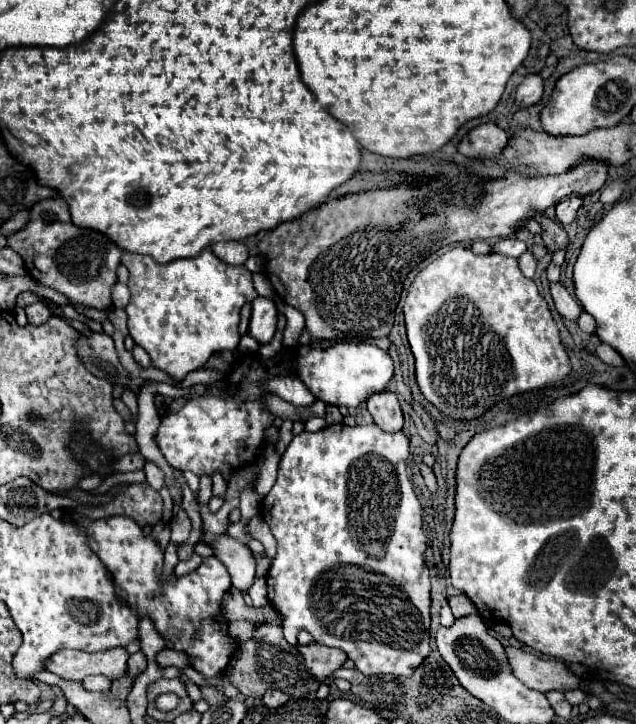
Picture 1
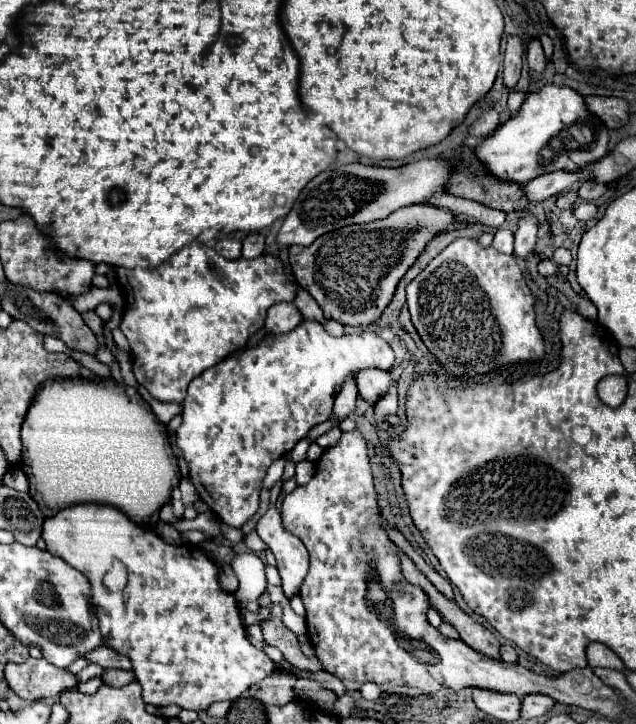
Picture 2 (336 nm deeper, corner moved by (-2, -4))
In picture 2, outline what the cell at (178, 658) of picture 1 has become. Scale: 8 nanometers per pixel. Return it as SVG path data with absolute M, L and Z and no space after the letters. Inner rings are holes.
M100 646L100 648L92 650L86 658L90 662L94 662L94 664L100 664L102 668L124 668L124 670L132 670L130 658L118 654L116 650L112 650L108 646Z

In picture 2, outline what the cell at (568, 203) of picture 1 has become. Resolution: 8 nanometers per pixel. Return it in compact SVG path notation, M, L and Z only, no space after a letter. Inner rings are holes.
M568 190L568 192L564 192L564 194L560 194L560 196L558 196L556 206L558 206L560 210L572 210L572 206L574 206L576 198L578 198L576 190Z

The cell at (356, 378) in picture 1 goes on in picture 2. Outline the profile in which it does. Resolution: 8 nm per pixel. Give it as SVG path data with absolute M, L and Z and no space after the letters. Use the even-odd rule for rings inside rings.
M304 320L292 332L266 336L256 348L244 350L202 372L188 386L182 404L182 424L176 430L176 444L190 466L190 480L198 496L222 518L222 522L240 528L258 510L260 486L268 466L290 452L312 426L330 418L334 398L344 380L364 368L390 370L392 366L394 352L378 334L360 332L334 338L324 332L320 322Z

